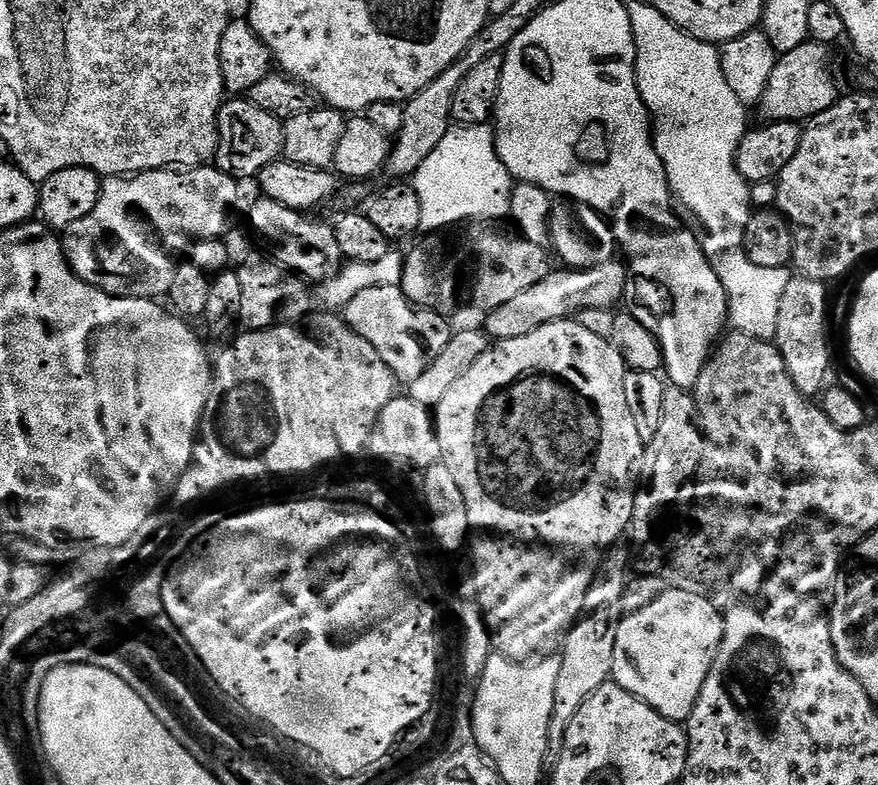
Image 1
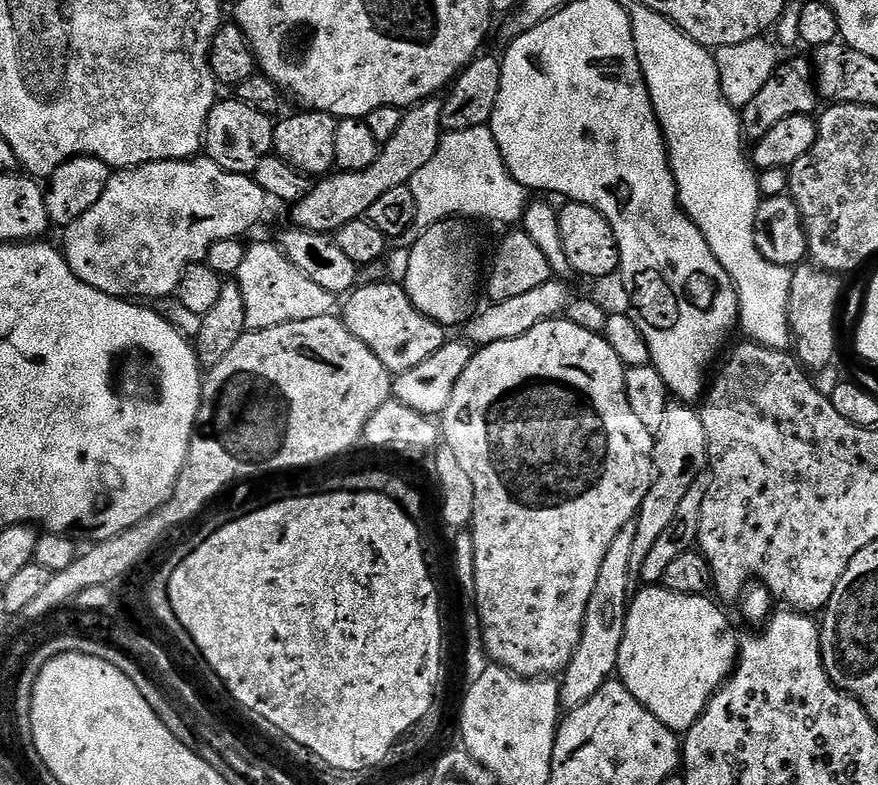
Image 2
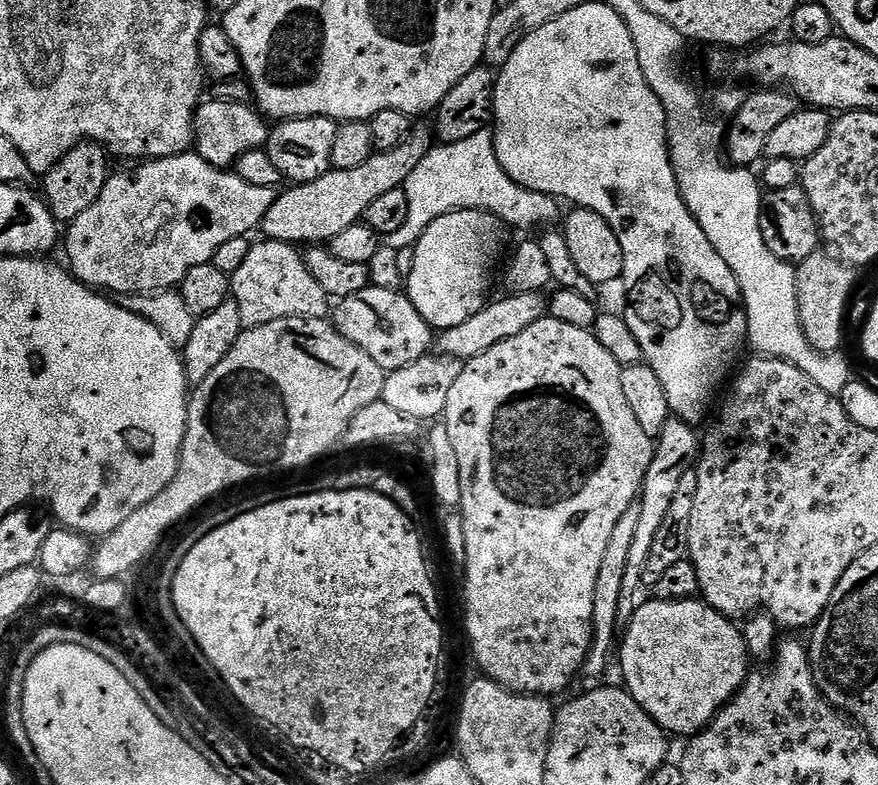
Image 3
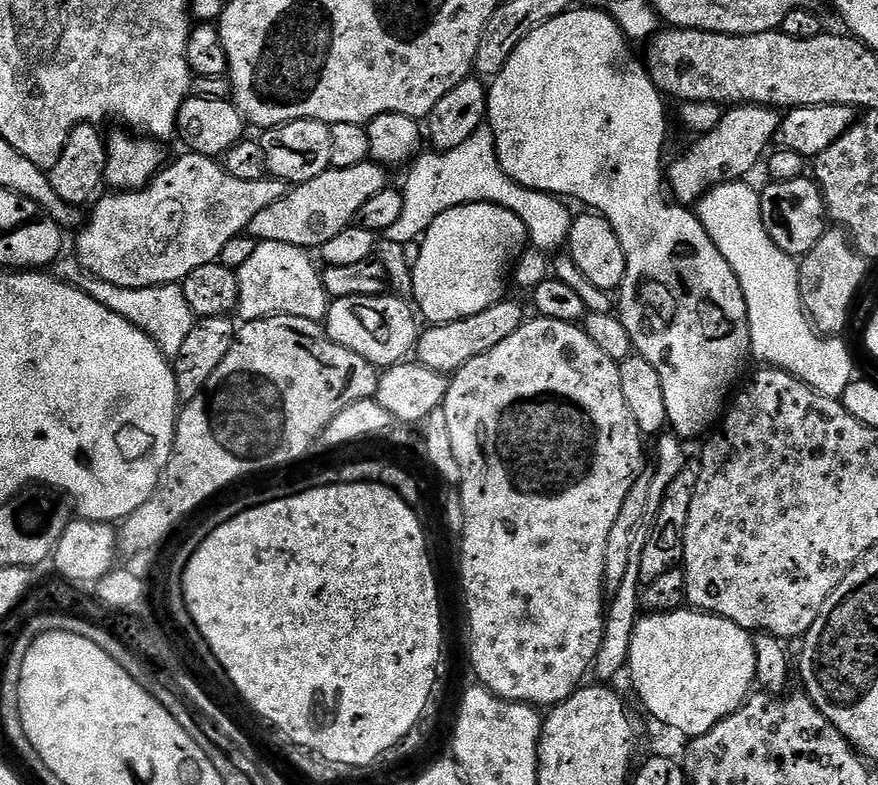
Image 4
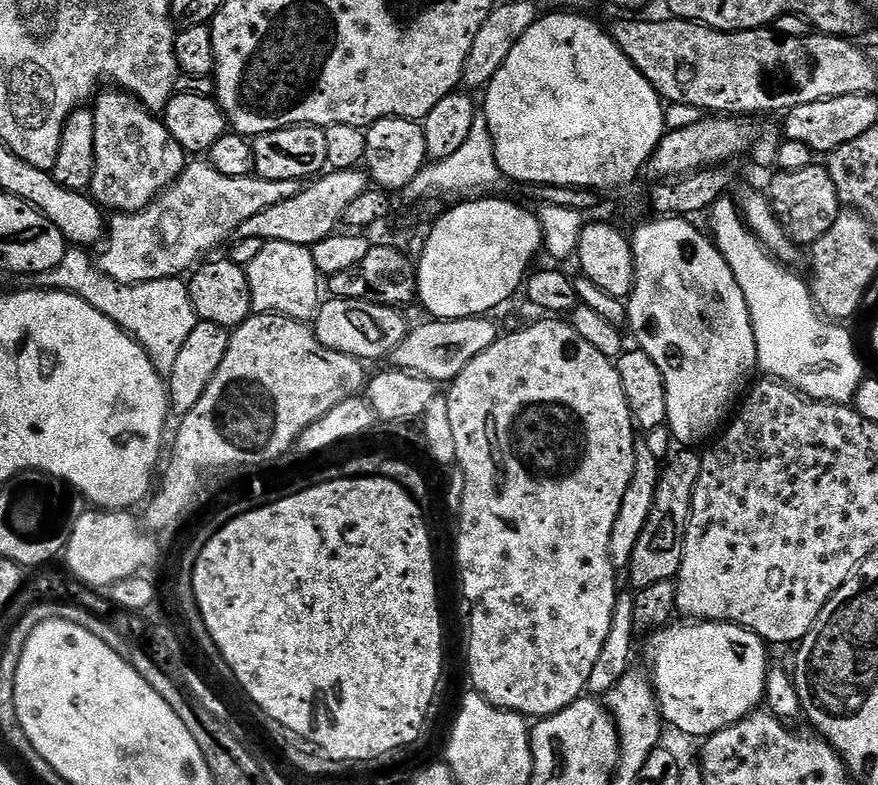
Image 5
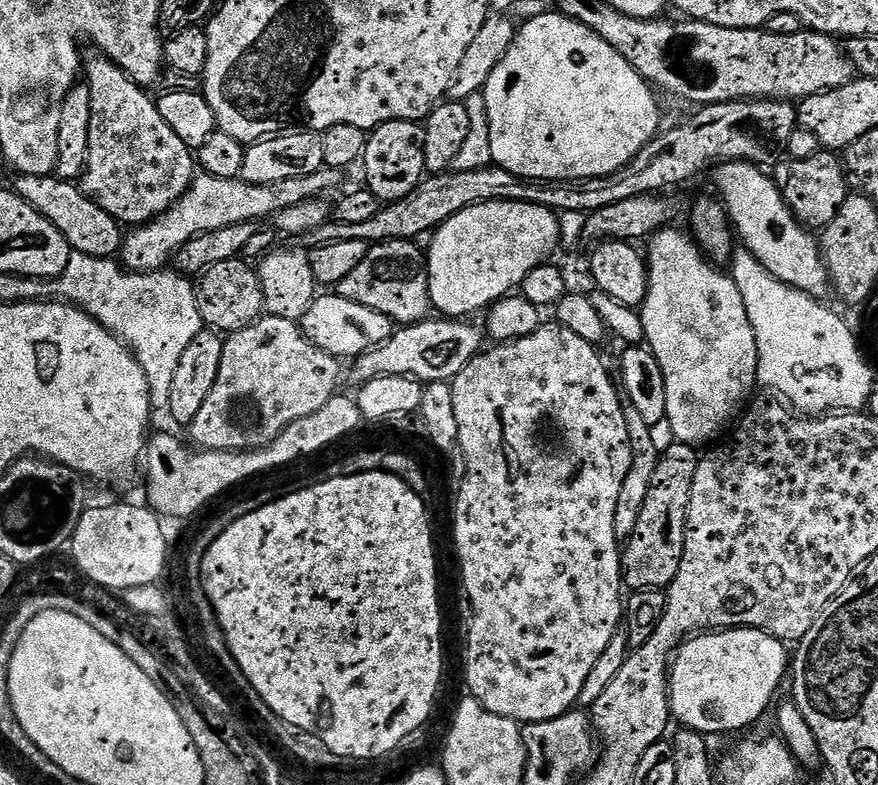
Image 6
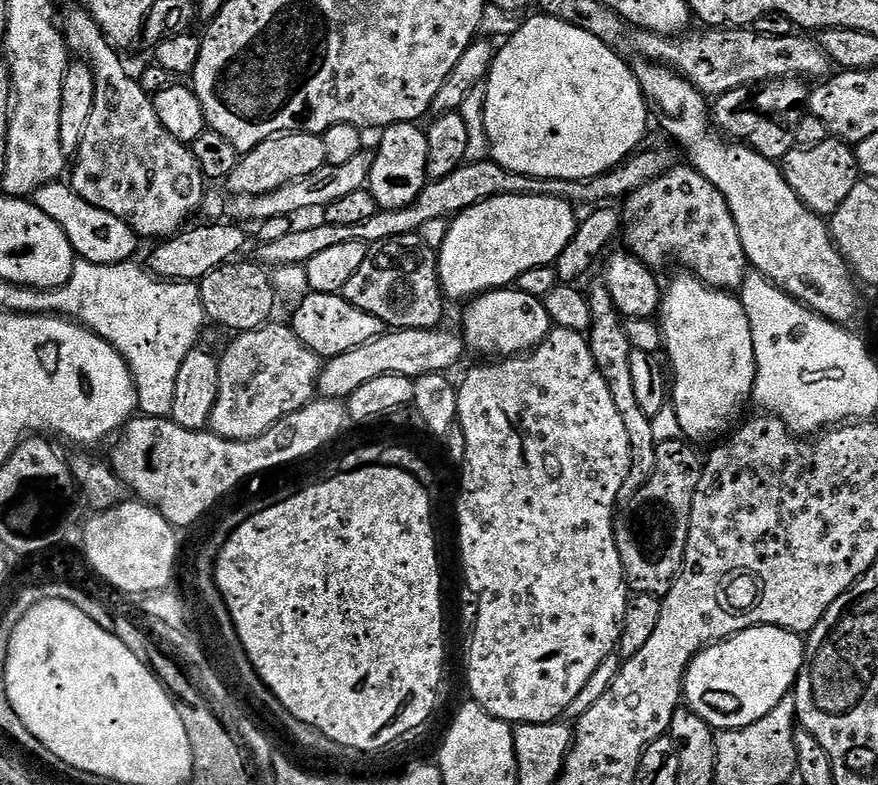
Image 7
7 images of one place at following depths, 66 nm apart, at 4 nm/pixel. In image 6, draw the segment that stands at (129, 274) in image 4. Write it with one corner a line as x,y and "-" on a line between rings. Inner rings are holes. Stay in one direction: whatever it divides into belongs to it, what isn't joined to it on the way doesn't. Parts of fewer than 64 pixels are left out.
324,168
314,174
286,178
273,184
247,184
239,178
227,180
197,175
188,193
169,212
163,212
157,220
151,220
149,224
133,227
129,231
132,233
123,237
123,267
129,272
158,272
167,269
173,263
177,250
186,246
186,242
190,242
195,236
235,224
261,222
260,220
267,216
268,219
275,217
277,212
298,206
300,202
315,200
328,194
324,192
330,191
339,182
340,176
341,169

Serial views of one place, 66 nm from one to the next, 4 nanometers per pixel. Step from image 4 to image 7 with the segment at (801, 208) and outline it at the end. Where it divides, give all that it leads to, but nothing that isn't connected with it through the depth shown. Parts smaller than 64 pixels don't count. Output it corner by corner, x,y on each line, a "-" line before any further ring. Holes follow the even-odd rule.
835,138
818,142
818,146
792,148
785,154
783,160
779,161
779,166
790,190
798,194
800,201
811,212
817,212
825,218
830,218
836,213
838,206
850,195
850,190
854,190
862,176
856,161
855,147

